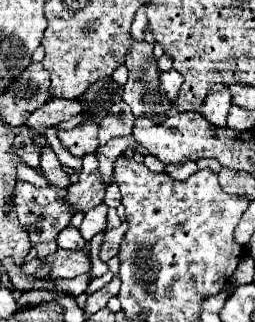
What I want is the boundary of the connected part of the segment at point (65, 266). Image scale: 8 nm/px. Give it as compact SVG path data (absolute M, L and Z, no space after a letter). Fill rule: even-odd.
M58 249L54 255L50 255L48 269L52 271L52 279L72 279L90 269L90 257L84 251Z

